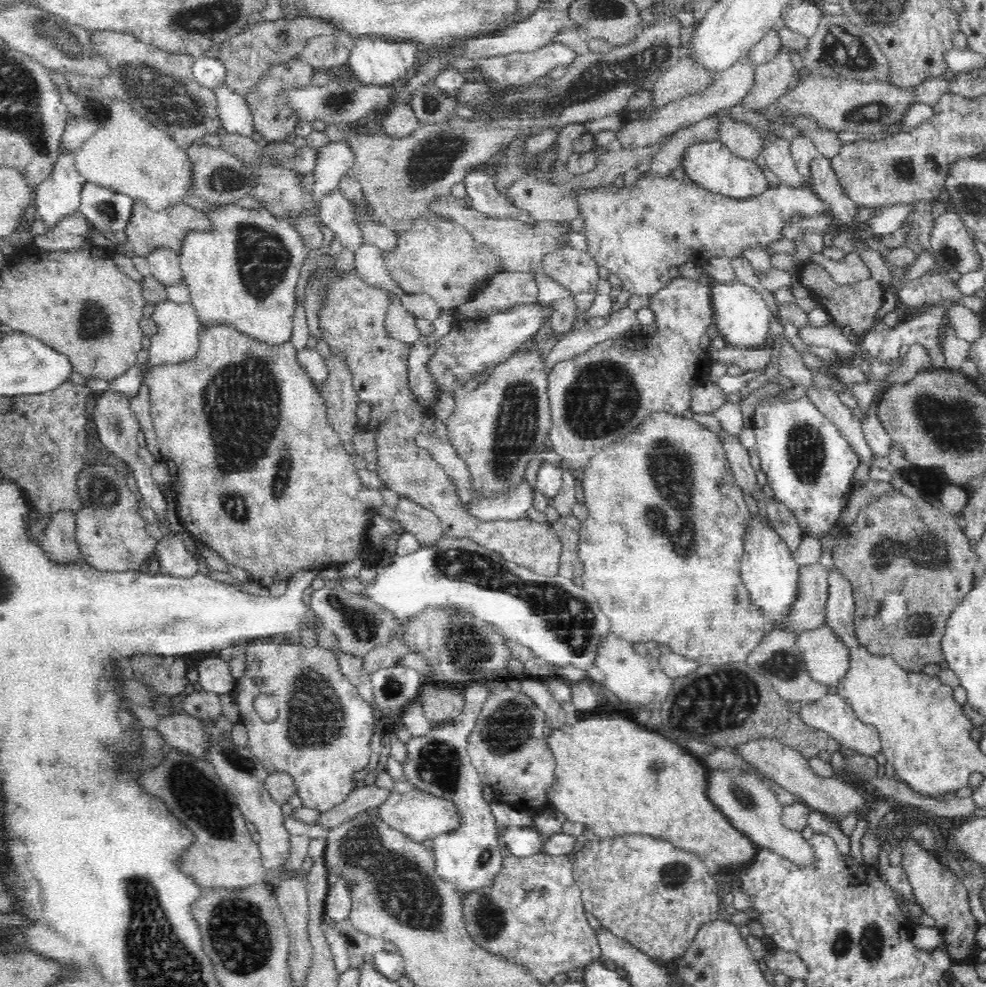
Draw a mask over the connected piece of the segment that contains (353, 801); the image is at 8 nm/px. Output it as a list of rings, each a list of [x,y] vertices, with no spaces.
[[[370,783],[363,788],[356,788],[350,791],[346,800],[334,808],[320,814],[317,824],[330,830],[346,819],[354,818],[370,808],[379,807],[390,796],[392,790],[388,787],[378,787]]]

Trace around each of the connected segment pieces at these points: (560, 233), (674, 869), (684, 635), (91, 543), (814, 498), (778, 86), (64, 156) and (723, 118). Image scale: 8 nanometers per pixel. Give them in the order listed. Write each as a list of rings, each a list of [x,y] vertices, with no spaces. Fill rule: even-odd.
[[[452,194],[436,197],[429,206],[429,212],[438,213],[438,216],[448,215],[449,220],[463,226],[476,242],[484,244],[490,254],[499,258],[502,270],[509,272],[538,273],[543,268],[544,257],[568,247],[568,234],[573,232],[570,222],[534,220],[530,223],[516,219],[490,218],[476,209],[467,207],[463,198]]]
[[[583,829],[570,861],[585,912],[600,920],[602,927],[630,942],[652,961],[667,963],[690,949],[698,930],[723,913],[717,878],[695,854],[678,850],[661,838],[644,834],[598,838]]]
[[[654,411],[646,415],[632,434],[616,439],[589,460],[587,467],[584,468],[582,488],[584,488],[583,504],[589,513],[588,519],[580,523],[579,531],[578,558],[583,564],[582,586],[598,599],[600,609],[610,618],[613,634],[633,643],[654,640],[657,644],[666,644],[671,652],[695,660],[698,665],[720,666],[745,662],[747,654],[760,644],[769,627],[762,611],[750,606],[747,590],[740,580],[740,562],[747,535],[751,532],[750,518],[753,516],[746,506],[743,491],[733,478],[720,433],[698,424],[690,414],[677,415],[666,411]]]
[[[86,465],[78,482],[85,508],[76,514],[76,541],[82,560],[101,571],[139,569],[142,561],[156,551],[156,540],[146,532],[147,523],[136,511],[138,501],[115,468]]]
[[[778,394],[762,396],[756,402],[751,423],[756,440],[754,447],[761,458],[761,470],[774,491],[775,500],[791,510],[804,534],[812,534],[819,539],[828,535],[838,524],[841,511],[849,502],[852,479],[858,468],[858,455],[808,394],[794,400],[782,400]]]
[[[783,46],[770,62],[757,66],[754,86],[740,104],[747,109],[758,110],[780,98],[792,84],[797,61],[796,53]]]
[[[60,145],[51,173],[36,186],[36,202],[32,215],[42,218],[51,229],[61,218],[79,209],[81,190],[84,188],[86,181],[86,177],[83,177],[75,167],[72,147]]]
[[[722,109],[714,115],[718,121],[718,141],[727,146],[732,153],[748,160],[756,160],[762,154],[762,135],[750,124],[732,118],[730,114],[722,112]]]

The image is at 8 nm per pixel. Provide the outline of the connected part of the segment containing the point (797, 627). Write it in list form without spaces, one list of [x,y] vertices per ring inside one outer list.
[[[820,561],[799,565],[798,596],[787,630],[802,632],[804,629],[818,628],[826,621],[828,592],[828,571]]]

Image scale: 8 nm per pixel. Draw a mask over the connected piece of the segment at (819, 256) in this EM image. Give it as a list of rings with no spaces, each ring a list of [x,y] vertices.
[[[812,252],[807,262],[818,262],[837,284],[850,284],[871,278],[868,267],[857,253],[848,254],[843,260],[832,260],[821,252]]]

